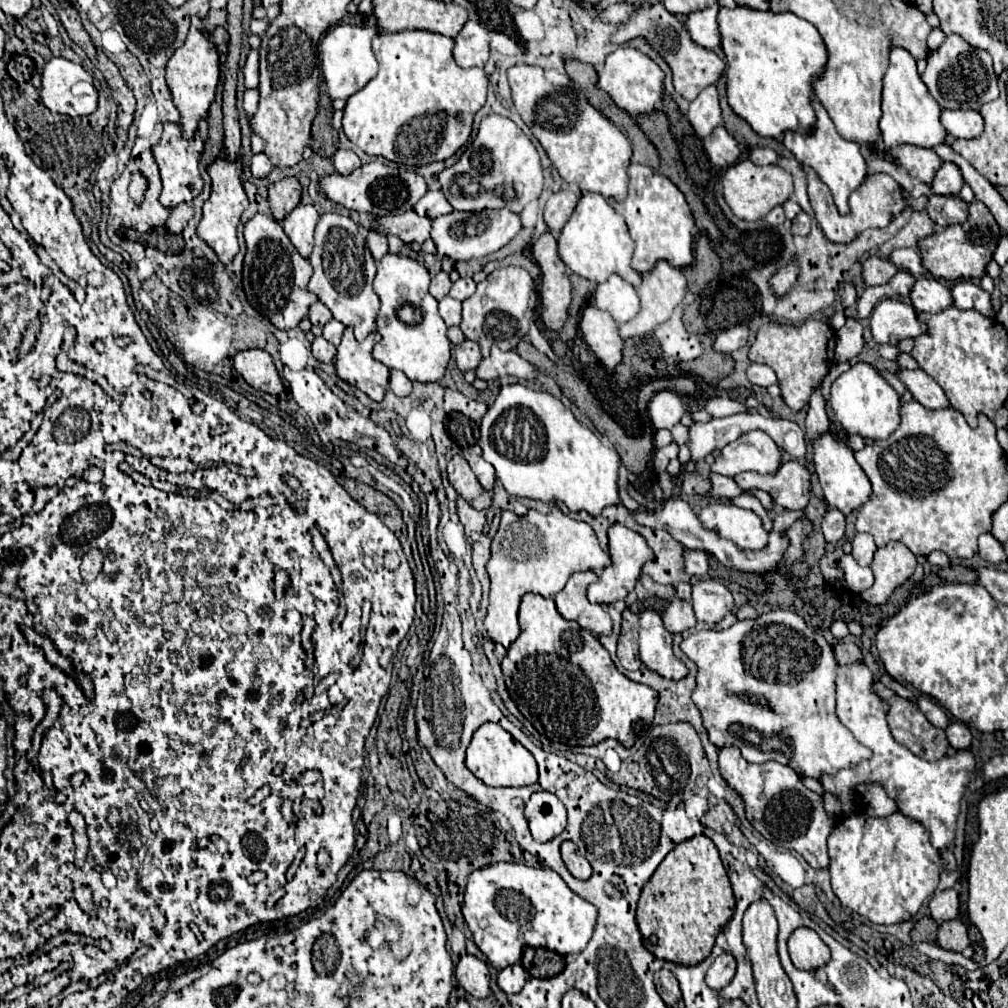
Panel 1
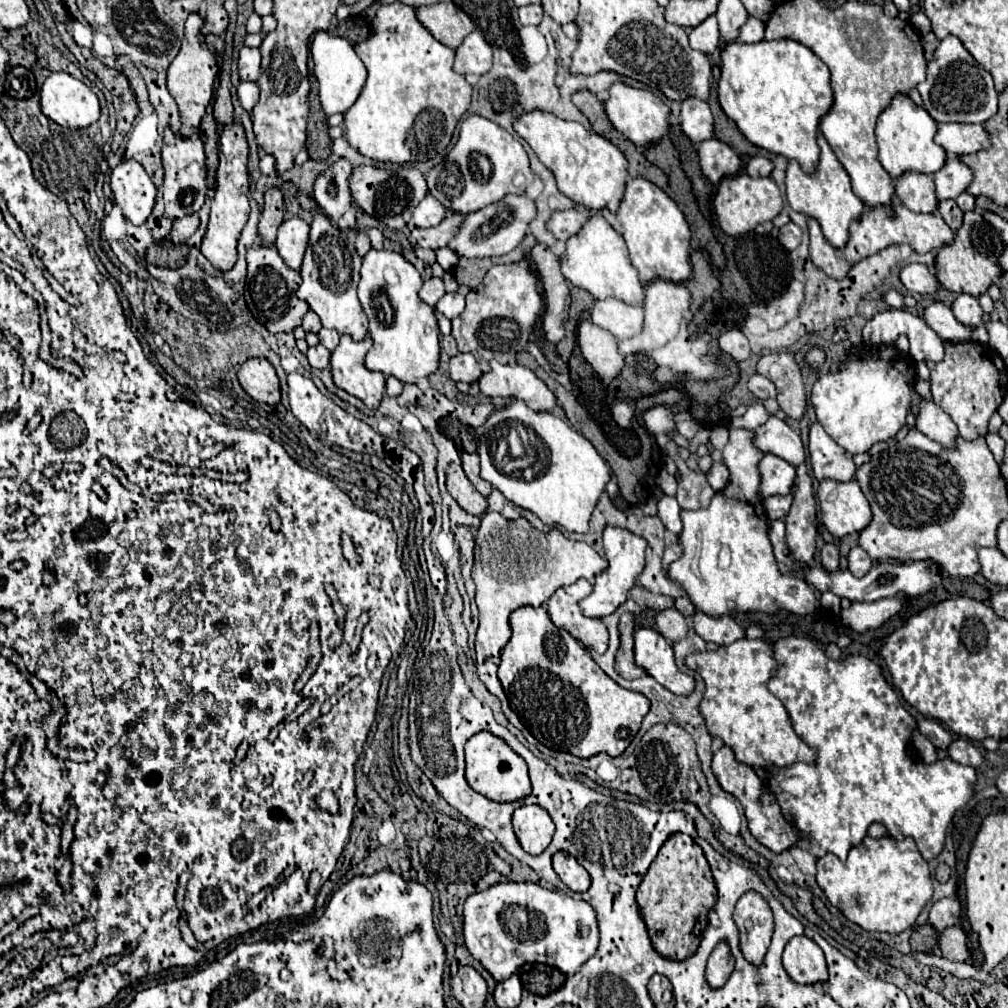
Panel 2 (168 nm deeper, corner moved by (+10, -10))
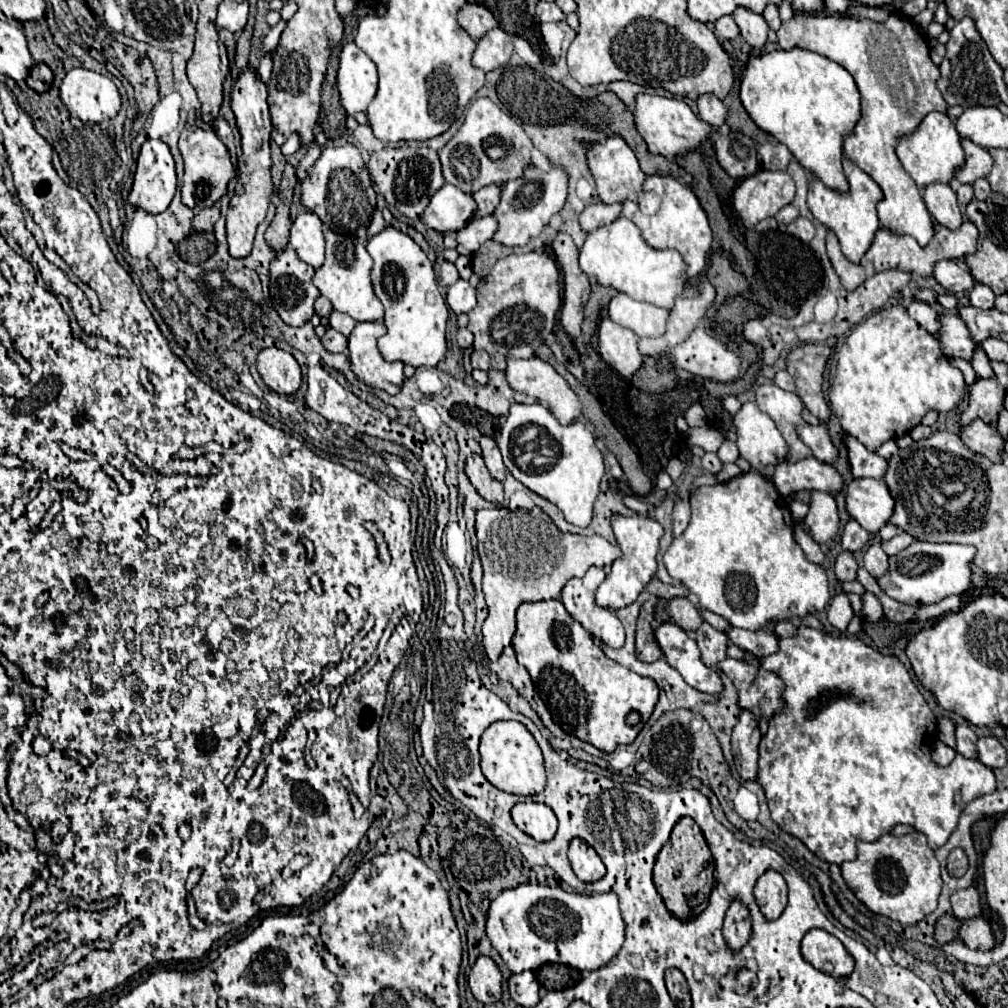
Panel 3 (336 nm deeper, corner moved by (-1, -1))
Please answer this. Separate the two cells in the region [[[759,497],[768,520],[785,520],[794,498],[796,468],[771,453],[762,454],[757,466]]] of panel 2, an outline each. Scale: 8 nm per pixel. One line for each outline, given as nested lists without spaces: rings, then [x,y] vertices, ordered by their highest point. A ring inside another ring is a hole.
[[[771,453],[762,454],[757,470],[760,478],[758,495],[762,500],[771,498],[771,495],[790,494],[796,488],[796,468],[777,457],[777,455],[772,455]]]
[[[794,490],[786,495],[771,495],[763,500],[763,507],[768,520],[785,520],[793,504]]]

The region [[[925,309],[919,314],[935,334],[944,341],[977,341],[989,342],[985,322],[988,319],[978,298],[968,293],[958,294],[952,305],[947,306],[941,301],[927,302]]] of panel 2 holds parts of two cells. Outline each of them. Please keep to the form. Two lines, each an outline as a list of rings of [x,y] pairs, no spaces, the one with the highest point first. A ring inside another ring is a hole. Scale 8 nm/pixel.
[[[968,293],[958,294],[950,309],[958,323],[969,328],[972,341],[982,344],[989,342],[987,329],[985,329],[988,315],[983,312],[978,298]]]
[[[938,300],[927,303],[930,305],[920,310],[919,314],[938,337],[951,342],[971,340],[969,328],[958,323],[949,306]]]

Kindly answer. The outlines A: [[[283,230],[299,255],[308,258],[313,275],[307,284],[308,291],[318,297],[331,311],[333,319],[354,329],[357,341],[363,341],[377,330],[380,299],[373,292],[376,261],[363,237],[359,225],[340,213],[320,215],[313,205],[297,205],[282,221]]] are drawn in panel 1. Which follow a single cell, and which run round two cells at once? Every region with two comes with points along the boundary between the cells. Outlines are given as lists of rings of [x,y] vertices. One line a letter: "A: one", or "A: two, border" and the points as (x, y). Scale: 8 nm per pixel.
A: two, border (320, 215), (313, 231), (313, 243), (308, 258)

